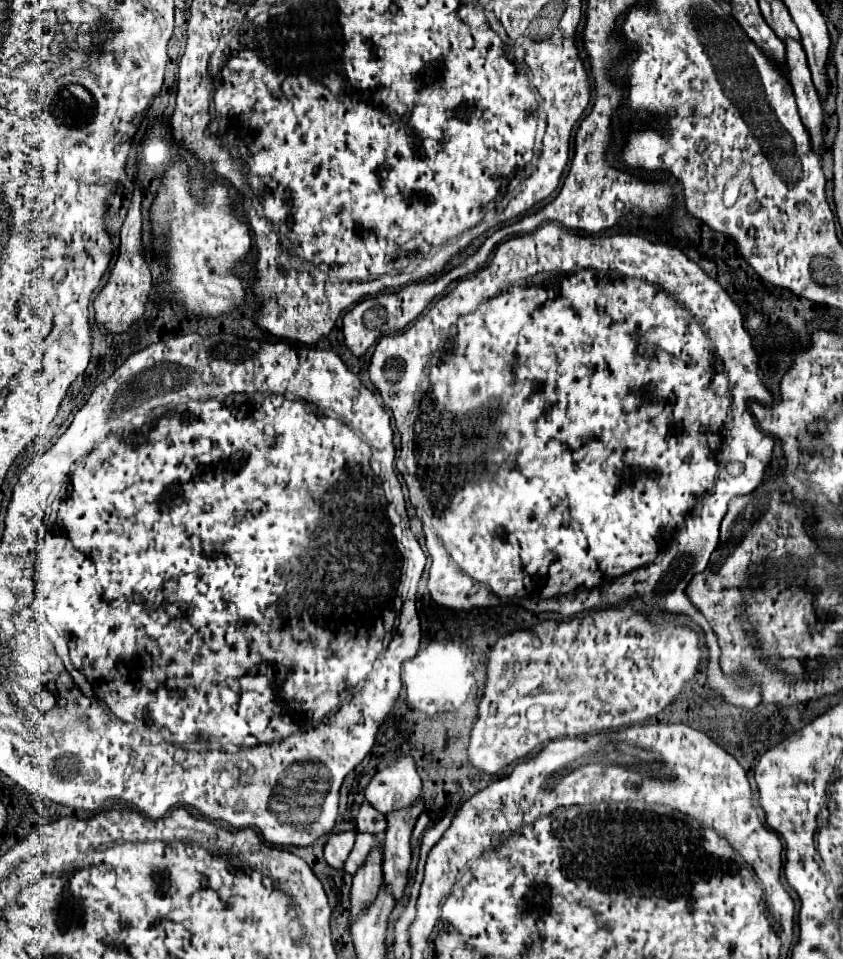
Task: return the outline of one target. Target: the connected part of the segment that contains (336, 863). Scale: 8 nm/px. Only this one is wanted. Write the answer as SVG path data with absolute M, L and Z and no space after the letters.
M342 830L342 832L330 832L324 844L324 858L330 866L334 868L342 868L344 866L344 858L348 856L348 852L352 850L352 842L354 842L356 830Z

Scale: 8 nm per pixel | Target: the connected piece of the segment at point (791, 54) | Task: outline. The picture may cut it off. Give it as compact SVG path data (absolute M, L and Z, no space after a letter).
M784 38L786 46L786 70L788 80L792 86L792 92L796 96L796 104L800 110L800 116L804 118L804 124L808 130L812 130L812 142L816 142L816 152L820 152L822 146L822 108L820 98L814 88L814 82L810 78L806 54L802 50L802 44L794 38Z

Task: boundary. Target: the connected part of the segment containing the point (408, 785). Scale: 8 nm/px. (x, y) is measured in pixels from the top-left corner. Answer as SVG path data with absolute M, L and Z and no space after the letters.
M410 752L396 756L386 768L378 770L366 786L366 800L382 814L410 806L422 792L422 782Z

